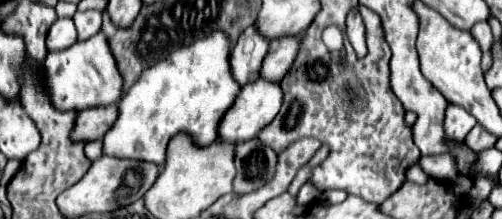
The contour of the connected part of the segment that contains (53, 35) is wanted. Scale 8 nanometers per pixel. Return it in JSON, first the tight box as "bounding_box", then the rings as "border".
{"bounding_box":[46,18,76,52],"border":[[[70,18],[56,20],[52,24],[52,28],[48,30],[48,36],[46,36],[46,48],[48,48],[48,52],[66,50],[74,42],[76,42],[76,28],[74,28],[74,22]]]}

